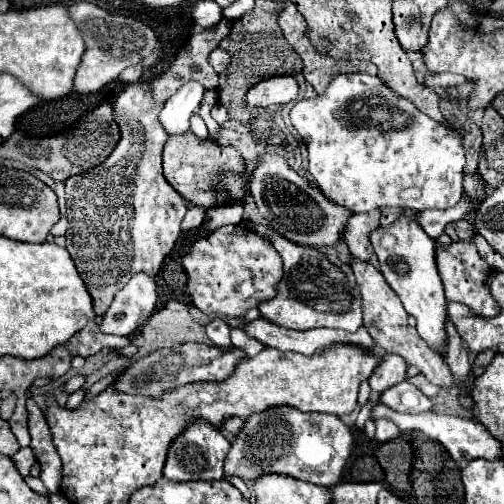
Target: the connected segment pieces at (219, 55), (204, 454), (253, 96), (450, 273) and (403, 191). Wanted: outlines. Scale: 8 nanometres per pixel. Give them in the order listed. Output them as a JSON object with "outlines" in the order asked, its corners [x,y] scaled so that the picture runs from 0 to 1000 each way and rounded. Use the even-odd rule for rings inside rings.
{"outlines":[[[[425,97],[417,105],[417,113],[413,113],[413,125],[425,133],[429,145],[440,145],[448,137],[452,121],[456,121],[456,109],[448,101],[440,101],[440,97]]],[[[377,831],[377,843],[365,847],[365,855],[341,871],[329,919],[325,919],[325,946],[341,954],[425,954],[440,950],[440,919],[456,891],[456,875],[444,867],[444,859],[433,847],[421,847],[409,831]]],[[[540,153],[508,165],[488,188],[492,212],[532,212],[532,208],[563,208],[583,200],[591,188],[591,169],[583,153]]],[[[897,482],[885,494],[869,494],[865,498],[865,522],[869,522],[869,534],[873,534],[873,550],[877,550],[889,597],[921,601],[944,625],[960,625],[960,629],[976,629],[976,625],[984,625],[992,617],[984,597],[976,593],[972,577],[960,569],[960,558],[964,558],[964,550],[972,542],[972,530],[948,506],[940,482]]],[[[675,145],[659,157],[659,165],[651,169],[643,188],[627,188],[623,196],[603,196],[591,200],[579,220],[575,220],[575,240],[579,252],[591,260],[591,268],[603,276],[607,292],[611,292],[611,339],[623,351],[623,359],[631,363],[631,371],[639,375],[639,383],[659,395],[663,403],[694,415],[698,423],[726,423],[726,419],[742,419],[750,411],[782,411],[782,415],[817,415],[825,423],[837,423],[845,415],[889,415],[901,411],[913,391],[917,391],[917,343],[921,343],[921,292],[917,292],[917,276],[913,264],[901,252],[881,252],[865,240],[857,240],[849,228],[841,228],[837,220],[829,220],[810,196],[798,196],[794,188],[786,188],[774,173],[766,173],[750,153],[738,149],[718,149],[718,145]]]]}

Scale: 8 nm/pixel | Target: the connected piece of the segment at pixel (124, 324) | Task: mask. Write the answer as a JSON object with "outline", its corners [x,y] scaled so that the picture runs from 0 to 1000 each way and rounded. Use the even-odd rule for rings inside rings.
{"outline":[[[270,542],[226,589],[214,609],[198,657],[214,665],[254,669],[306,621],[312,597],[308,548]]]}

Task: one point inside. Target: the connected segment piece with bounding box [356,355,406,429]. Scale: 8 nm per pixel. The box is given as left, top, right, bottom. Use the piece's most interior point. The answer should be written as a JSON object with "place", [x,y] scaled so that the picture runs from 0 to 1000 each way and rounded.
{"place":[778,732]}

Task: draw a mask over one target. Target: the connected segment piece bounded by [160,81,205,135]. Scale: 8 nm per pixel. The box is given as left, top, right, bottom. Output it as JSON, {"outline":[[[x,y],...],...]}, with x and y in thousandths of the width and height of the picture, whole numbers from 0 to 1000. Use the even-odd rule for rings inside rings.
{"outline":[[[369,161],[333,200],[317,224],[317,240],[337,268],[377,256],[377,228],[393,216],[407,175],[393,161]]]}

